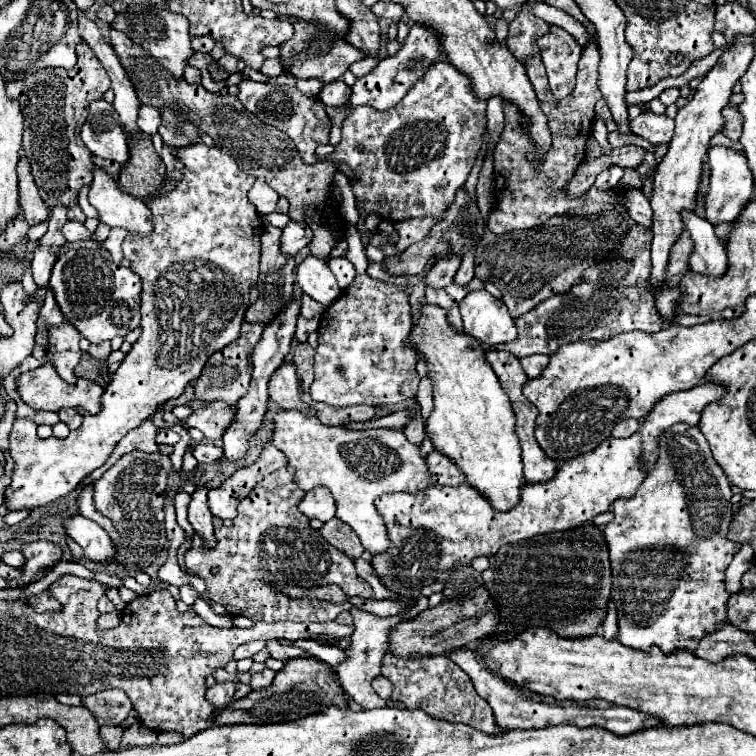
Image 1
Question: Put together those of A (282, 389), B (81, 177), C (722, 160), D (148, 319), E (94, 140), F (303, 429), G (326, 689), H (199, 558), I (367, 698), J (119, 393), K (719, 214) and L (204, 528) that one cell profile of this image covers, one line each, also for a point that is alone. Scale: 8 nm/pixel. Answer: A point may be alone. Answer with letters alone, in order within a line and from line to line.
A
B
C K
D J
E
F
G
H
I
L

